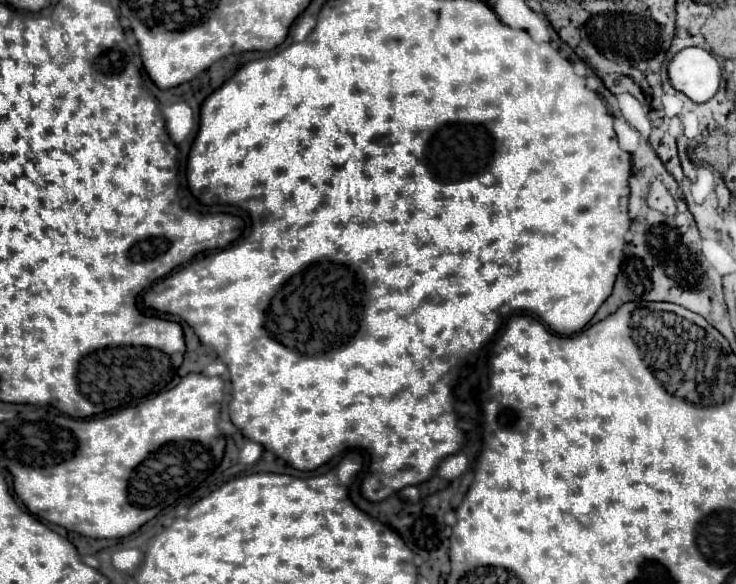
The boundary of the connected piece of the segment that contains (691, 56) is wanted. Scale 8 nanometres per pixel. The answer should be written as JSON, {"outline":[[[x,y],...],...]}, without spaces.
{"outline":[[[684,48],[680,50],[670,66],[668,74],[672,86],[684,92],[694,102],[710,100],[720,86],[720,64],[704,48]]]}

